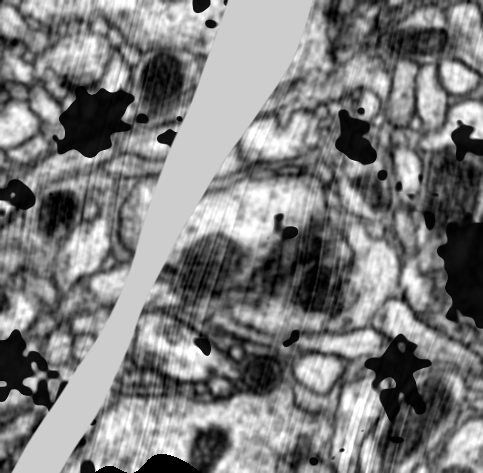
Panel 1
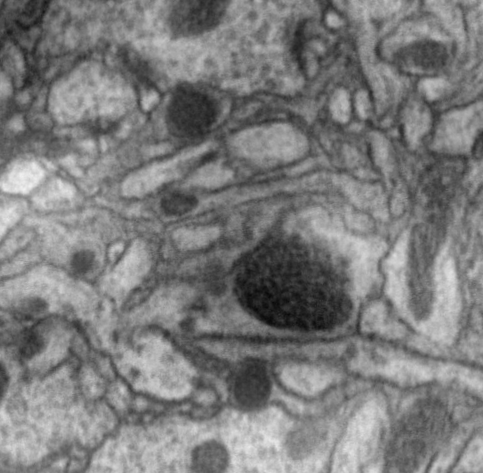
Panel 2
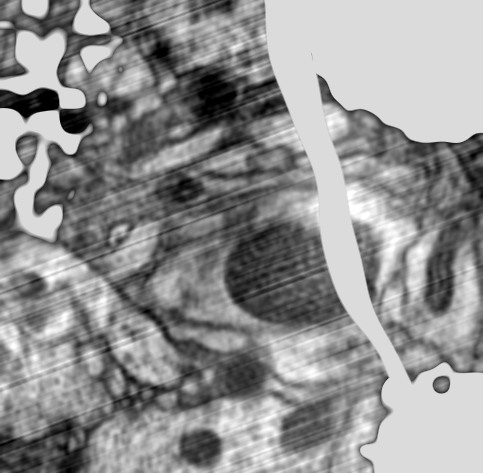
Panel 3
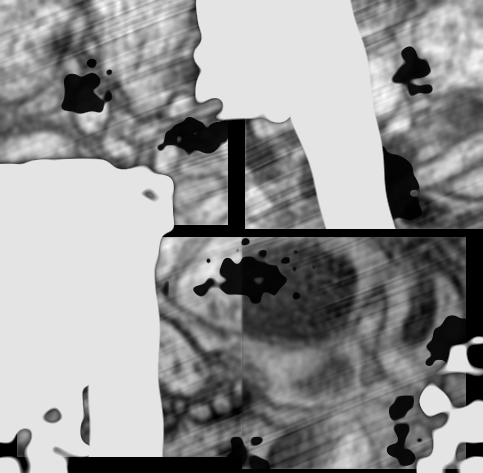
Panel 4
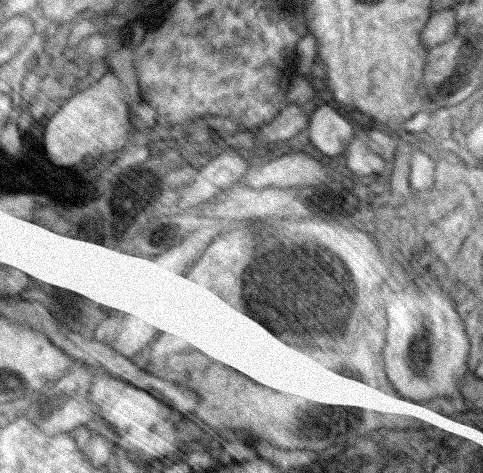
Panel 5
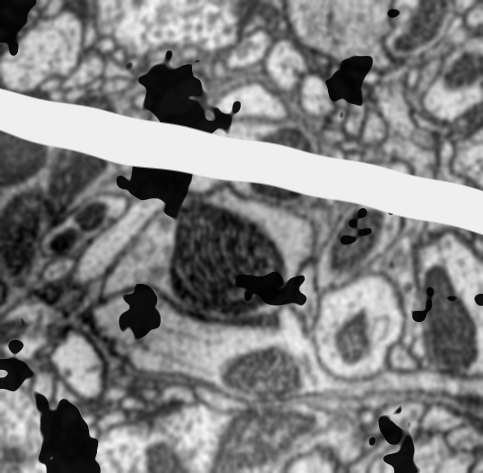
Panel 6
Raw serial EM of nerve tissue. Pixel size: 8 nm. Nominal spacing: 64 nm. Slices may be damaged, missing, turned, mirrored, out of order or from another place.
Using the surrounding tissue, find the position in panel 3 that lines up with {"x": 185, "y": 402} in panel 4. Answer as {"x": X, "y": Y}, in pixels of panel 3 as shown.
{"x": 153, "y": 391}

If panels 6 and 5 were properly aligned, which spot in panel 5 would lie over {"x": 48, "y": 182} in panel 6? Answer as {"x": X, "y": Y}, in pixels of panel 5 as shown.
{"x": 110, "y": 206}

